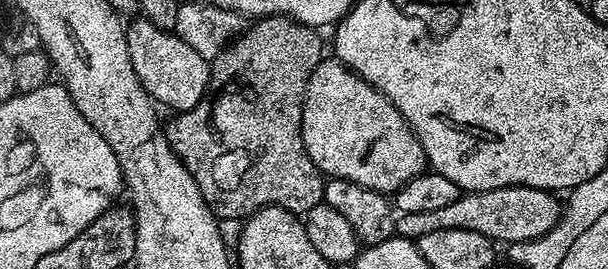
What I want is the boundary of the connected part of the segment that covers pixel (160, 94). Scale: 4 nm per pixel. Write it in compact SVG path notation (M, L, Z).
M134 17L129 20L126 27L126 40L128 41L128 57L132 57L132 69L136 69L136 77L140 85L150 94L155 104L171 107L171 112L181 113L192 109L201 99L207 98L210 90L210 65L211 60L200 57L196 49L192 49L173 31L160 29L145 17Z

